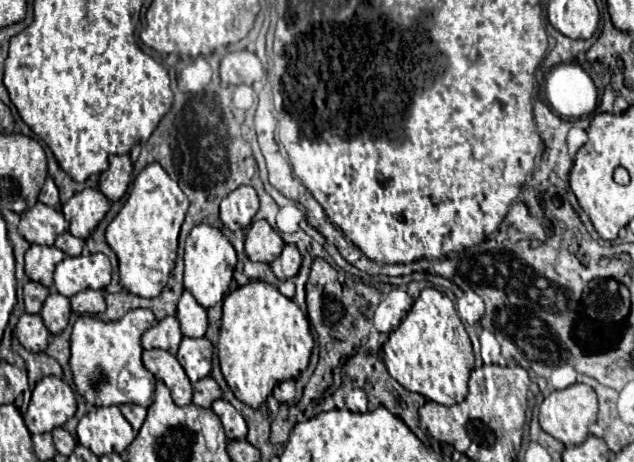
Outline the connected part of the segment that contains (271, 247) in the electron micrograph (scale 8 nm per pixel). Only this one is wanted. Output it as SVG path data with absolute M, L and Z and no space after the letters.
M254 221L248 229L244 253L250 261L272 263L284 247L282 237L268 225L268 221Z

